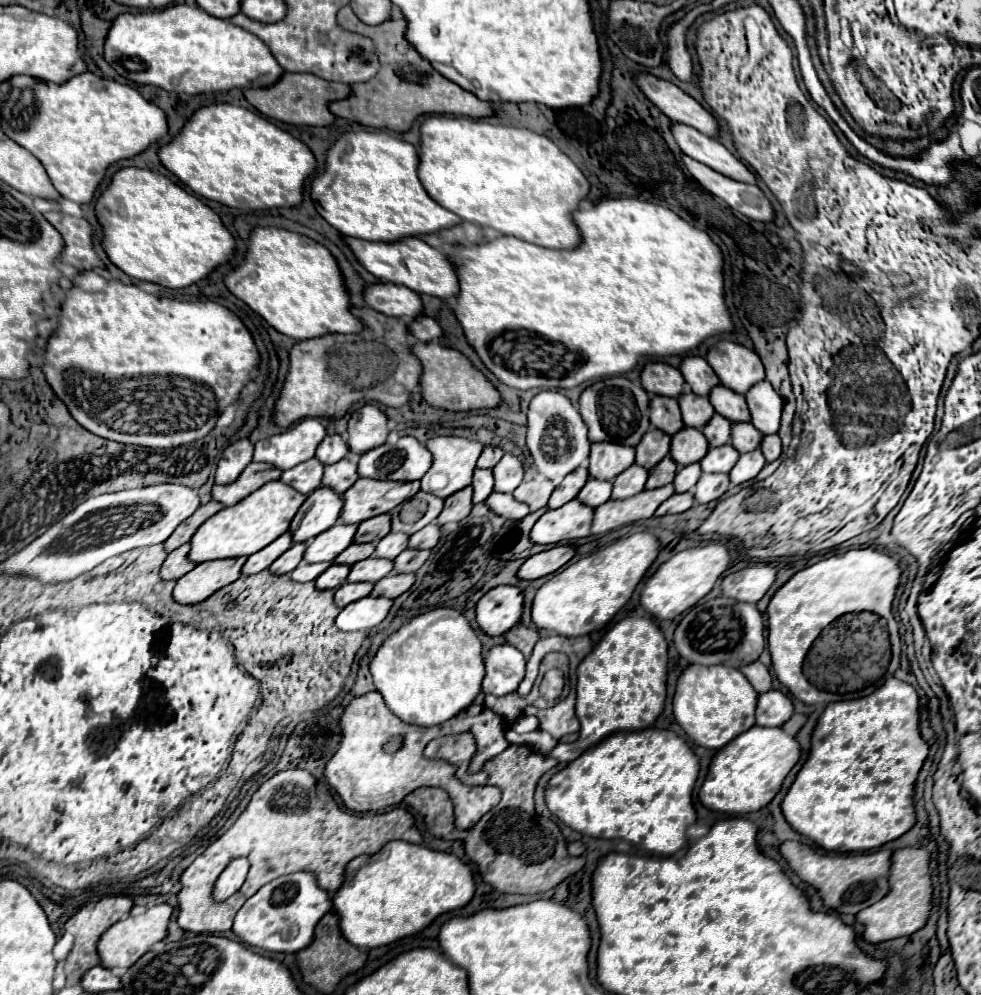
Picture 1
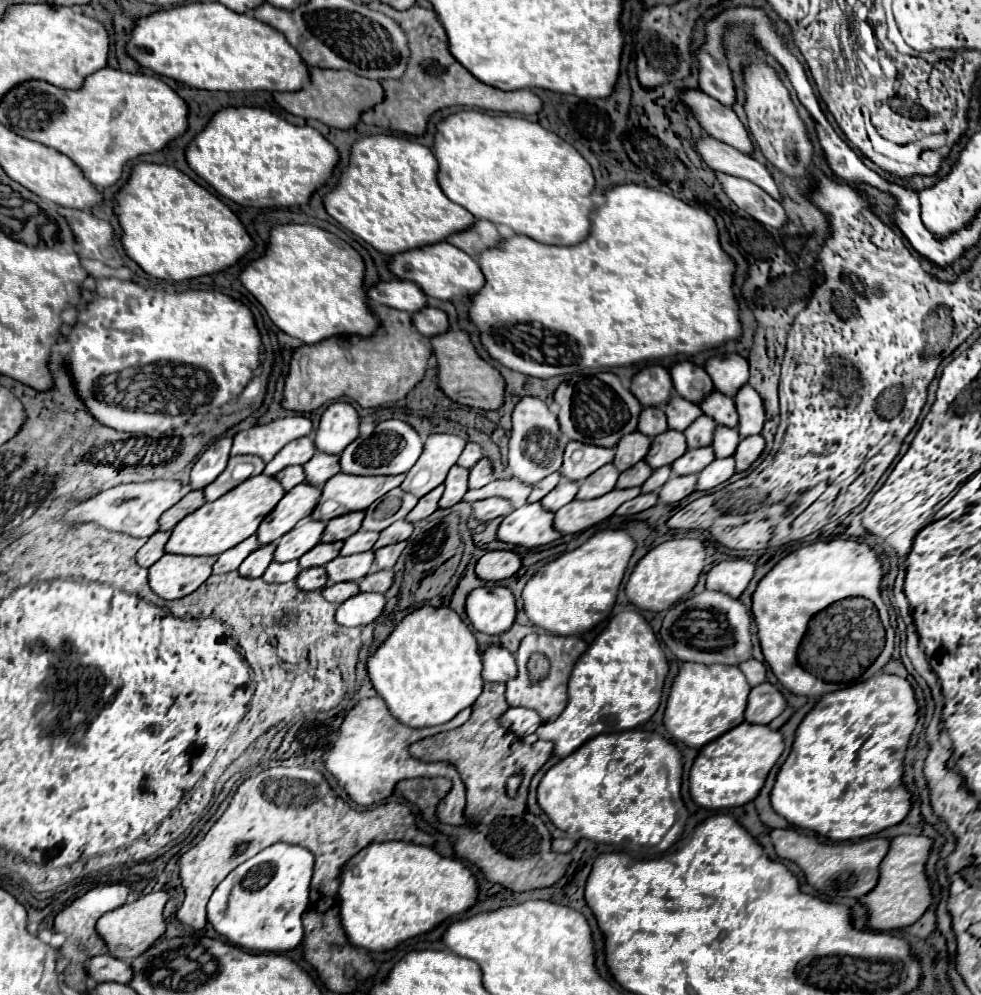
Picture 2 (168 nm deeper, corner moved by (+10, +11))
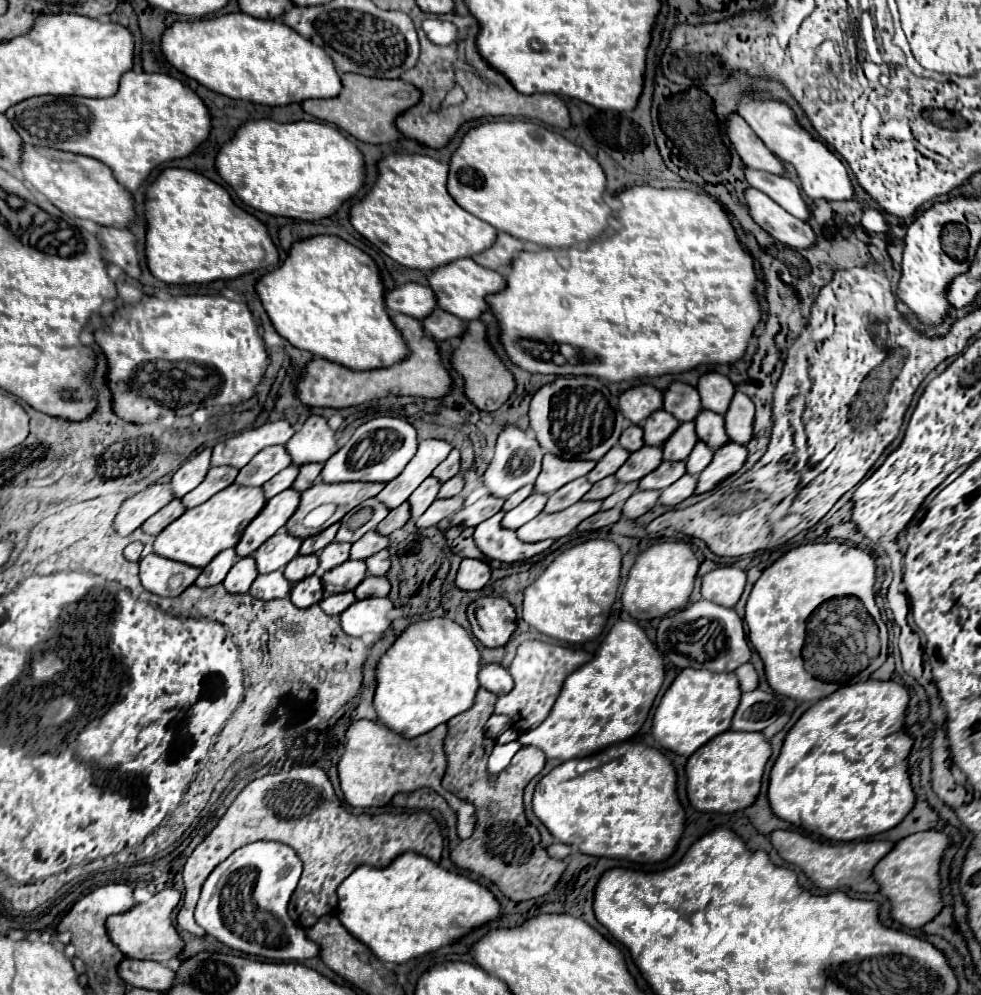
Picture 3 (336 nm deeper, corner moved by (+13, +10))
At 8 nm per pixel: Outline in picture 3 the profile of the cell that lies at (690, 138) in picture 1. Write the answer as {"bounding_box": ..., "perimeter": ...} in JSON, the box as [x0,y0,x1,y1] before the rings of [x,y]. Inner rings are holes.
{"bounding_box":[745,169,811,221],"perimeter":[[[747,169],[745,175],[747,175],[747,181],[749,181],[751,187],[769,195],[787,213],[791,213],[793,217],[797,217],[801,221],[811,219],[811,211],[809,211],[807,203],[803,201],[803,195],[801,195],[799,187],[791,179],[777,177],[777,175],[767,175],[765,171],[755,171],[755,169]]]}

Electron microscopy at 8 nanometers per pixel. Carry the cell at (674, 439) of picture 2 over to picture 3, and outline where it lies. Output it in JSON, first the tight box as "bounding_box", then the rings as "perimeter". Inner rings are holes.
{"bounding_box":[615,447,661,483],"perimeter":[[[641,447],[639,451],[631,453],[629,459],[615,471],[617,483],[629,483],[639,481],[643,475],[655,471],[655,467],[661,465],[661,447]]]}

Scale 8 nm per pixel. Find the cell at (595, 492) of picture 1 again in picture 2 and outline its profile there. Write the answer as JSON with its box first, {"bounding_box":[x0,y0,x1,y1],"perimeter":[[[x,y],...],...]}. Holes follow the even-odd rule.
{"bounding_box":[542,478,580,512],"perimeter":[[[562,478],[562,480],[558,482],[558,486],[542,498],[542,506],[546,504],[546,506],[548,506],[548,510],[556,512],[556,510],[560,510],[562,506],[570,504],[570,502],[576,498],[578,488],[580,488],[580,486],[578,486],[578,482],[572,482],[572,480]]]}

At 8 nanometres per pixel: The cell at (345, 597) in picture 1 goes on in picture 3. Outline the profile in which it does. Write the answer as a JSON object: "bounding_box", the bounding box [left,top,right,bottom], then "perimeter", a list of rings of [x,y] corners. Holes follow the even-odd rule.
{"bounding_box":[319,593,355,615],"perimeter":[[[341,593],[341,595],[327,595],[319,605],[327,615],[341,615],[347,607],[351,607],[355,603],[355,595],[353,593]]]}

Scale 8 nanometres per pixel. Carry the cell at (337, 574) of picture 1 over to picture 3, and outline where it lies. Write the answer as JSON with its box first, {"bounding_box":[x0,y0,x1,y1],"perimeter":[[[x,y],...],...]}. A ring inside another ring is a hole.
{"bounding_box":[291,575,325,609],"perimeter":[[[309,575],[307,579],[295,583],[293,591],[291,591],[291,601],[299,609],[307,609],[307,607],[319,603],[323,597],[325,597],[325,591],[323,591],[321,579],[317,575]]]}

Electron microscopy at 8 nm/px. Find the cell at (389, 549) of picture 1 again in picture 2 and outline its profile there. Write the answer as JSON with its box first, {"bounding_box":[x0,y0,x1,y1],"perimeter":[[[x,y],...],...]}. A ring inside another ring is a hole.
{"bounding_box":[340,530,378,556],"perimeter":[[[358,530],[356,534],[352,534],[346,542],[344,548],[340,552],[340,556],[350,556],[350,554],[358,554],[358,552],[366,552],[372,550],[376,540],[378,540],[378,532],[366,532],[366,530]]]}

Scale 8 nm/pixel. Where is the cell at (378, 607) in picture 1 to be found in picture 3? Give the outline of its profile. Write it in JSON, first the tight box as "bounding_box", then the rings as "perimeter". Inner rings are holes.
{"bounding_box":[341,597,393,637],"perimeter":[[[369,597],[363,601],[355,601],[349,609],[341,613],[341,627],[351,637],[363,637],[367,633],[381,635],[389,629],[389,611],[393,603],[385,597]]]}

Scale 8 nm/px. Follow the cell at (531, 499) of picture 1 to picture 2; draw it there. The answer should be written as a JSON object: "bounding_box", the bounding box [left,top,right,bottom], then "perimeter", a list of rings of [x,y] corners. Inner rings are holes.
{"bounding_box":[462,478,534,508],"perimeter":[[[506,478],[506,480],[492,480],[490,484],[486,484],[484,488],[480,490],[468,490],[466,496],[462,500],[468,500],[468,502],[476,502],[476,500],[482,500],[482,498],[488,498],[488,496],[504,496],[510,500],[512,508],[522,508],[530,496],[534,486],[530,484],[524,484],[516,478]]]}

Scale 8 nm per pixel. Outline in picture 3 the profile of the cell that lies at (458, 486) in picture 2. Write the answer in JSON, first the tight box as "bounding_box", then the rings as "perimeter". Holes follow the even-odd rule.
{"bounding_box":[407,479,439,519],"perimeter":[[[425,479],[407,499],[409,507],[411,507],[411,519],[417,519],[433,501],[435,501],[435,491],[439,489],[439,481],[437,479]]]}

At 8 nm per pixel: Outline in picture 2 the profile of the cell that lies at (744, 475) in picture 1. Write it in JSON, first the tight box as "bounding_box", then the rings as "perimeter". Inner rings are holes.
{"bounding_box":[696,456,736,490],"perimeter":[[[728,456],[728,458],[716,458],[710,466],[706,466],[706,470],[700,472],[696,490],[712,490],[714,486],[726,482],[726,480],[728,480],[730,476],[734,476],[734,474],[736,474],[734,456]]]}

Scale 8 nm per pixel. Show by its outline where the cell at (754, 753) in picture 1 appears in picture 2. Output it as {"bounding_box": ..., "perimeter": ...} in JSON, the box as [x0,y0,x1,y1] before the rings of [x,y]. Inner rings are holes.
{"bounding_box":[690,722,784,810],"perimeter":[[[750,722],[738,724],[736,728],[728,730],[726,734],[712,740],[700,750],[690,770],[692,800],[698,806],[710,810],[736,808],[748,804],[758,796],[770,768],[776,764],[782,752],[784,752],[784,738],[778,730],[772,730],[770,726],[762,726],[762,724],[750,724]]]}

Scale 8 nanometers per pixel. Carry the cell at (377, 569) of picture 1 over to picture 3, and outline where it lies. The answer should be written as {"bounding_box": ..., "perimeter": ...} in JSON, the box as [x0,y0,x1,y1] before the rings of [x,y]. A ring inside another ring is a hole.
{"bounding_box":[323,561,367,595],"perimeter":[[[347,561],[335,569],[331,569],[327,575],[323,575],[323,589],[327,595],[333,593],[345,593],[345,591],[353,591],[361,579],[367,575],[365,569],[365,561]]]}

